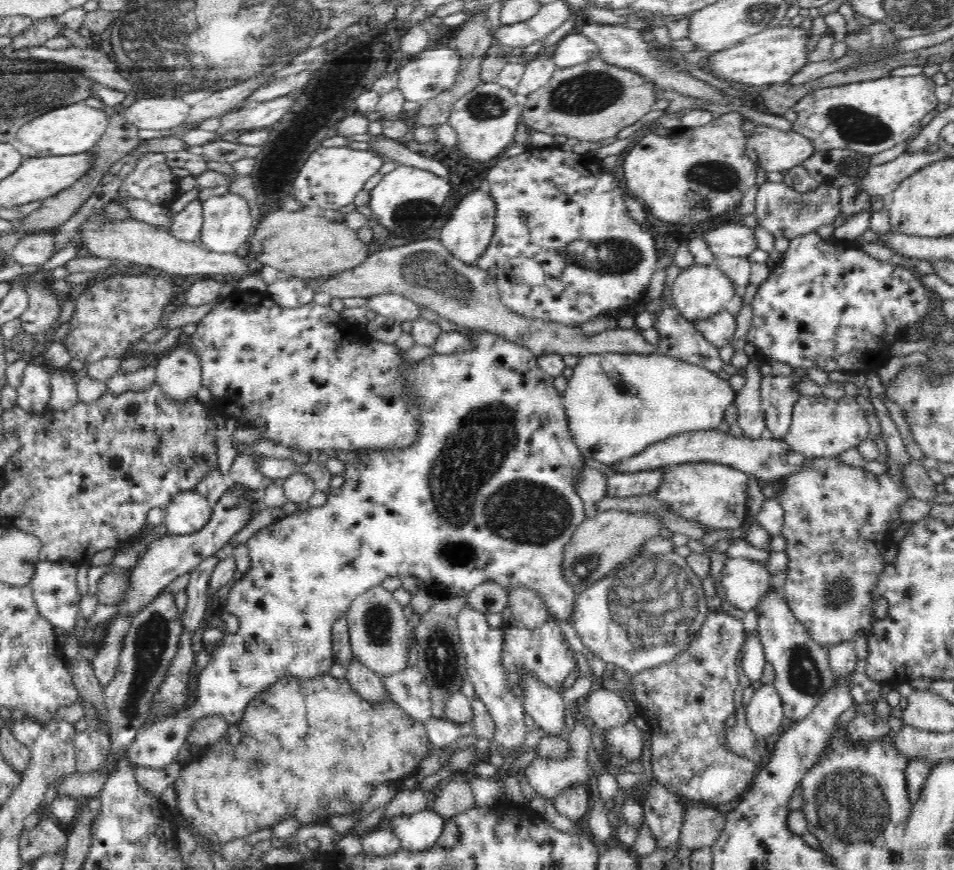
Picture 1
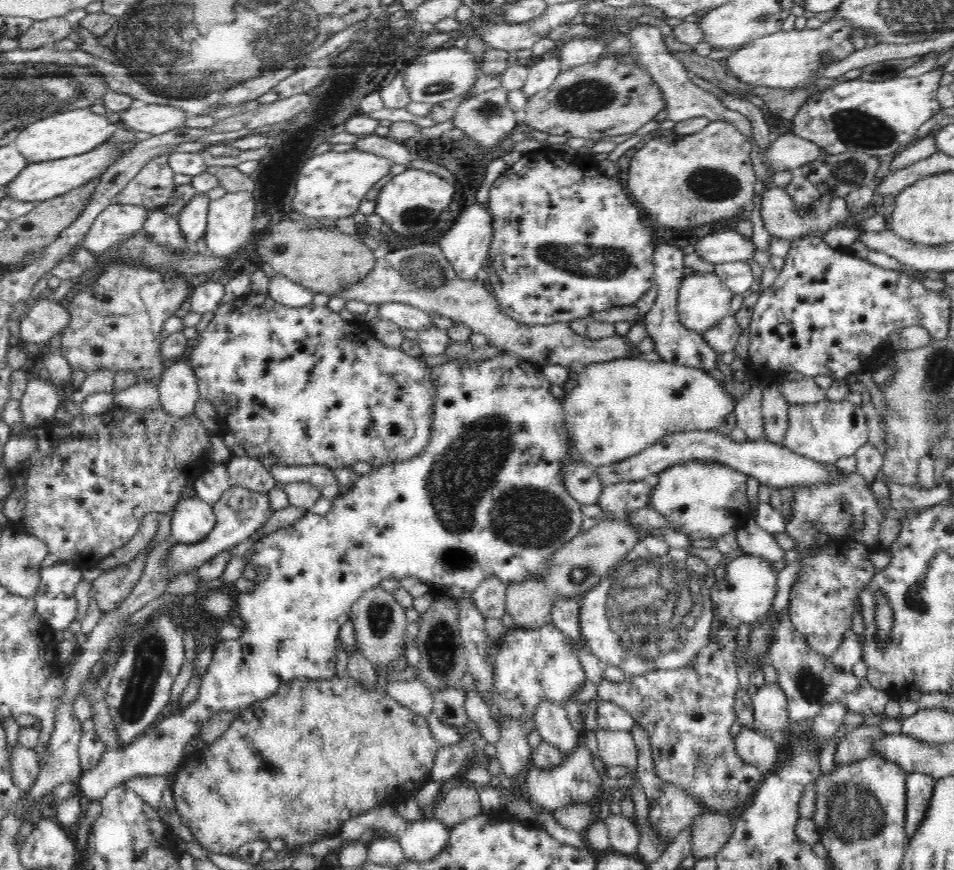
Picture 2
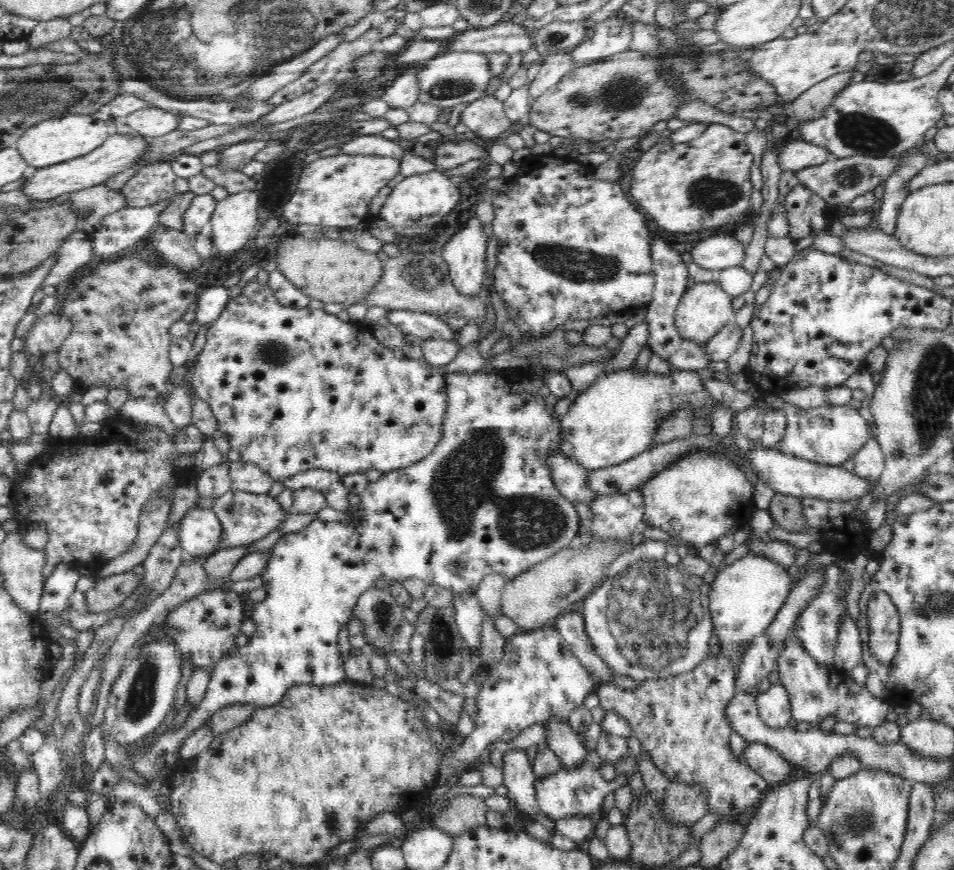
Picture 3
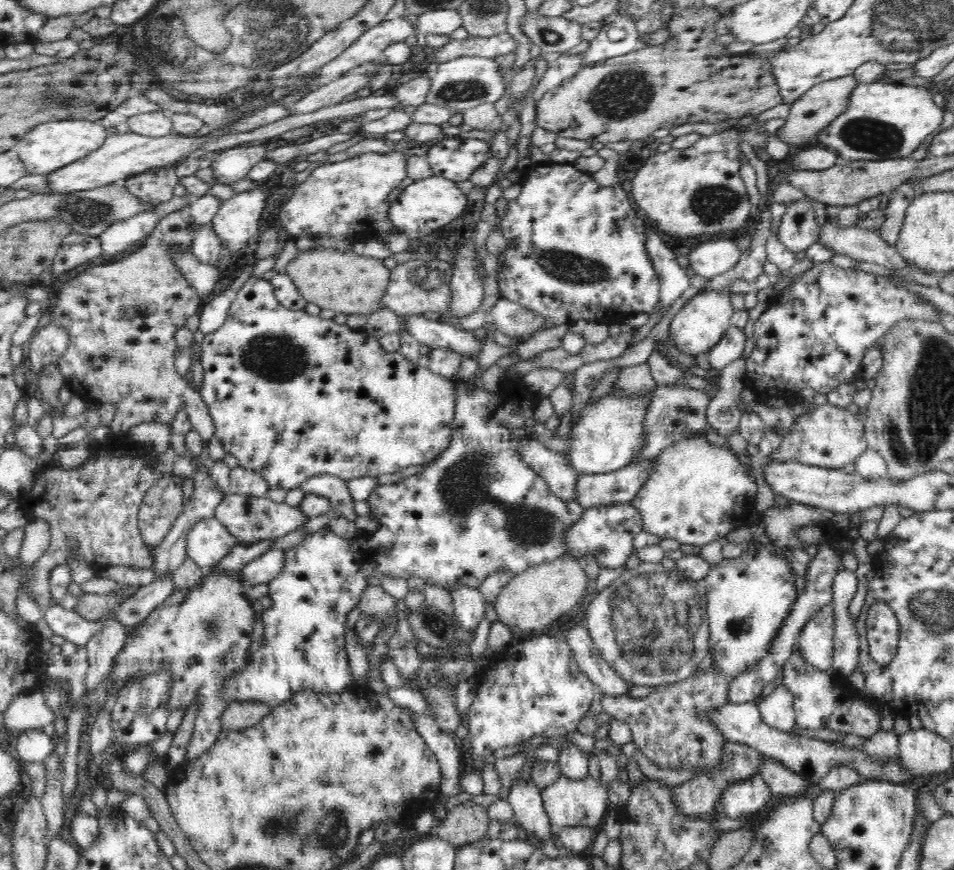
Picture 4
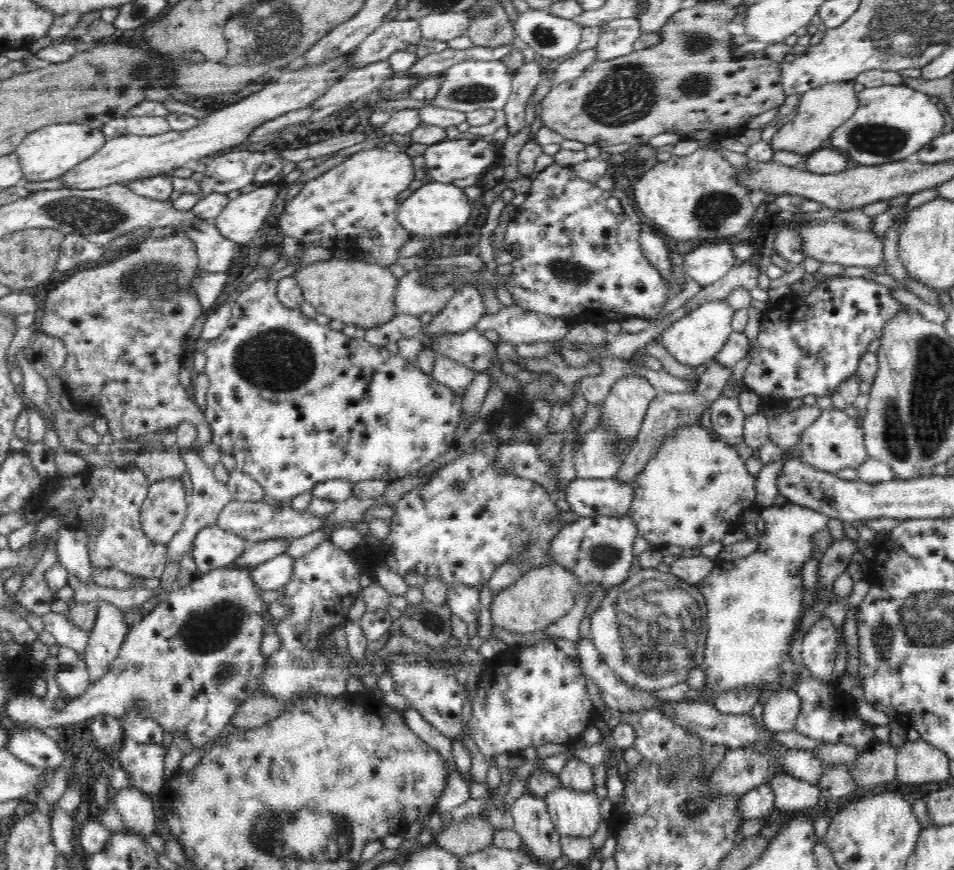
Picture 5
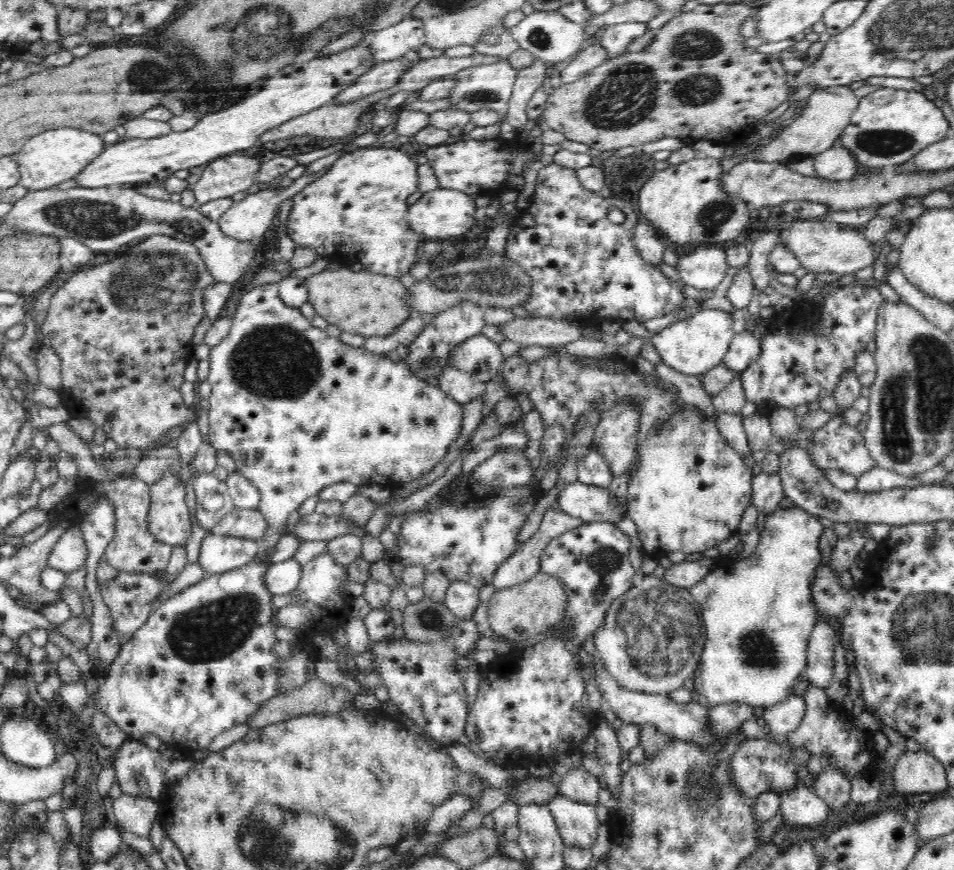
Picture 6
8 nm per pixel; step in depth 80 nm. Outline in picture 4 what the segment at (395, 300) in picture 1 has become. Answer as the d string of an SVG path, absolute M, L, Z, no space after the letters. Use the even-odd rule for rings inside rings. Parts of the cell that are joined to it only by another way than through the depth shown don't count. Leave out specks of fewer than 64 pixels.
M422 314L401 315L403 325L416 340L432 347L458 351L460 356L475 354L482 350L480 340L470 330L456 328L444 319L429 320Z

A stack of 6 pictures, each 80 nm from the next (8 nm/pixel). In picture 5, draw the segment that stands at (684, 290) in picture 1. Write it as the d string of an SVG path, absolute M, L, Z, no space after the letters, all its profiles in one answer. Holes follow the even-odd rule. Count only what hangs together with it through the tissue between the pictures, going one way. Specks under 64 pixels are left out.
M710 300L702 306L690 310L685 316L681 316L661 334L662 344L669 354L686 366L695 368L700 364L712 363L716 354L720 352L721 346L727 341L730 333L732 317L735 310L727 300Z

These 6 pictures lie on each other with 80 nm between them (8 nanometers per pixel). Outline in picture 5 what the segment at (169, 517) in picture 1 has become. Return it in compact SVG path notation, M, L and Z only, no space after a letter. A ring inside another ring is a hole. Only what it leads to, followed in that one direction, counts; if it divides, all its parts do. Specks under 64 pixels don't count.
M217 524L202 528L191 545L192 557L201 574L232 567L248 545L244 539L219 528Z

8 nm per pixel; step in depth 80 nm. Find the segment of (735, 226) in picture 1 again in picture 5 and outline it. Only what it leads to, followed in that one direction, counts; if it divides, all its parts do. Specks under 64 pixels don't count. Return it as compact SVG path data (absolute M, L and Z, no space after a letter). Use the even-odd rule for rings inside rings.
M704 242L698 248L696 247L684 255L684 262L681 265L683 275L689 280L695 280L701 287L720 280L732 266L738 263L732 248L733 244L726 242Z

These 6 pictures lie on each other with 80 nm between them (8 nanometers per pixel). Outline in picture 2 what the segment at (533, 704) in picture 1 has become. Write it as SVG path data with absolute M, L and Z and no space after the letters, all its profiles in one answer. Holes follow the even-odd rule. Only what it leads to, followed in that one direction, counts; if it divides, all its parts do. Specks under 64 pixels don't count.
M542 699L534 709L532 720L544 741L560 749L565 757L577 747L582 732L572 726L562 703Z

